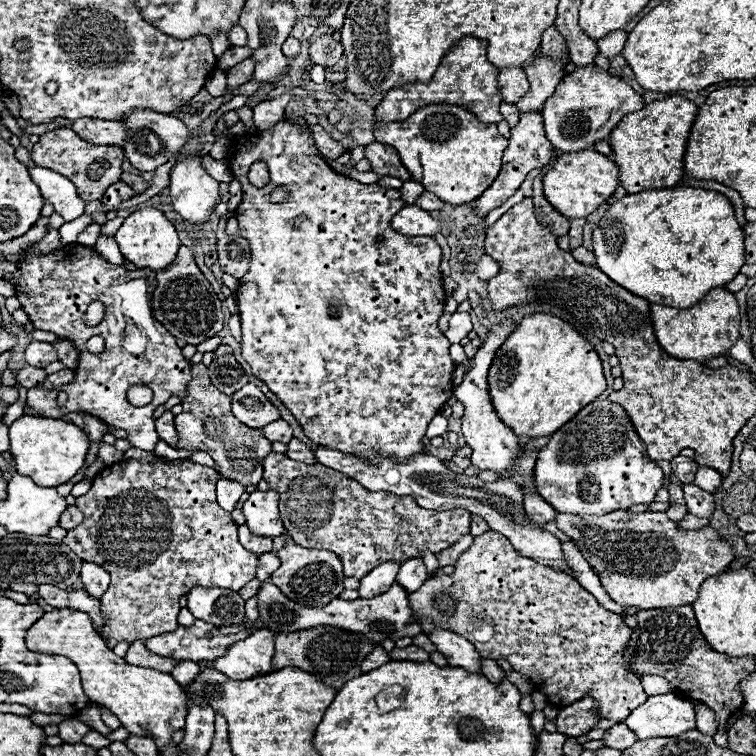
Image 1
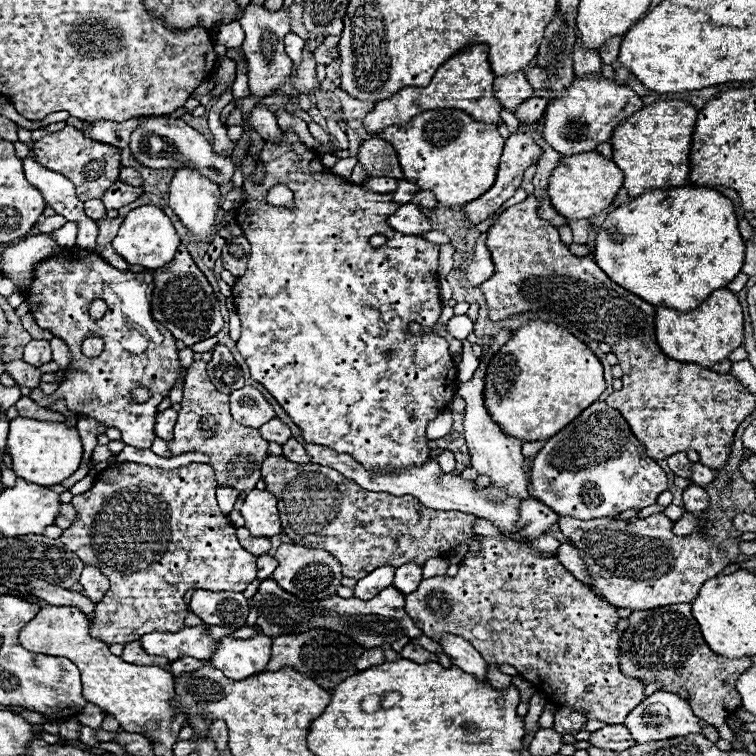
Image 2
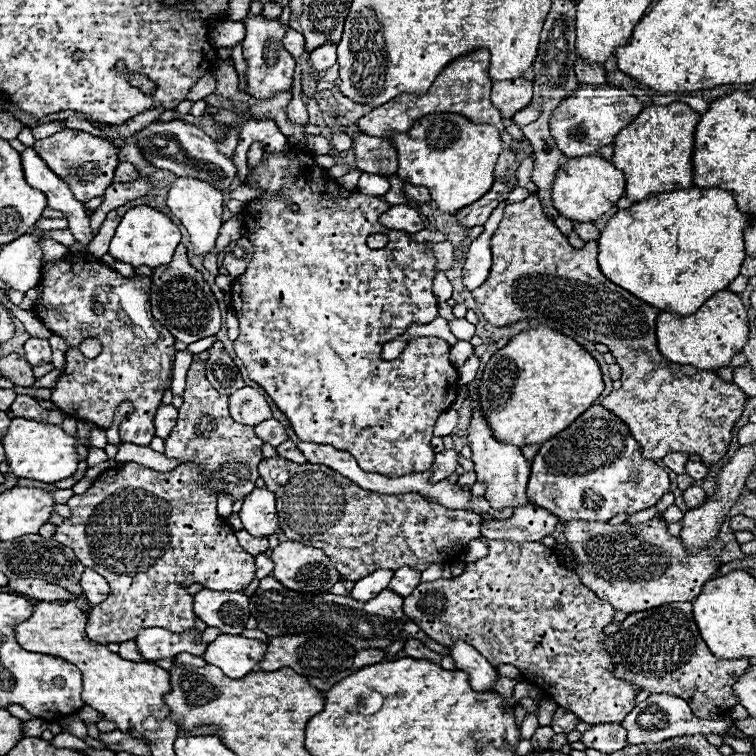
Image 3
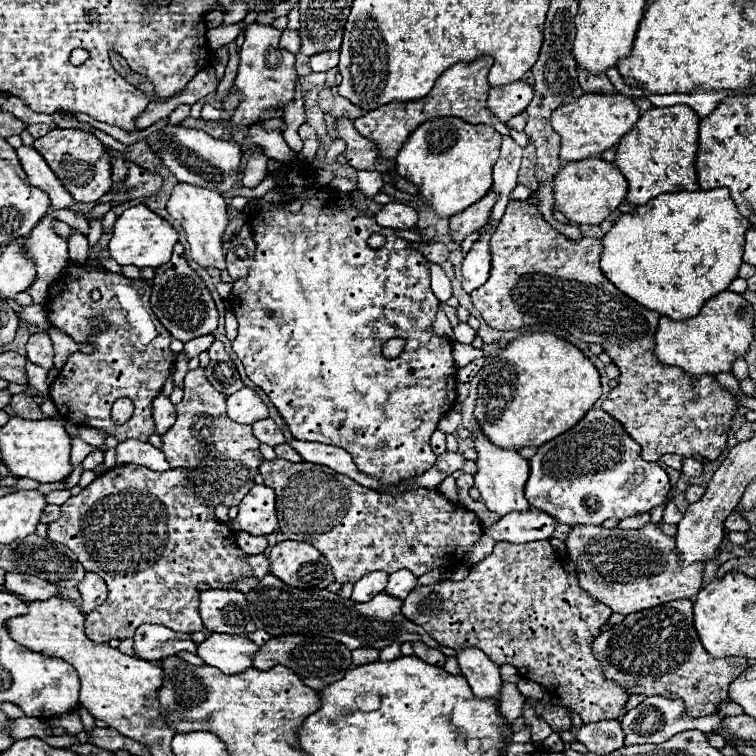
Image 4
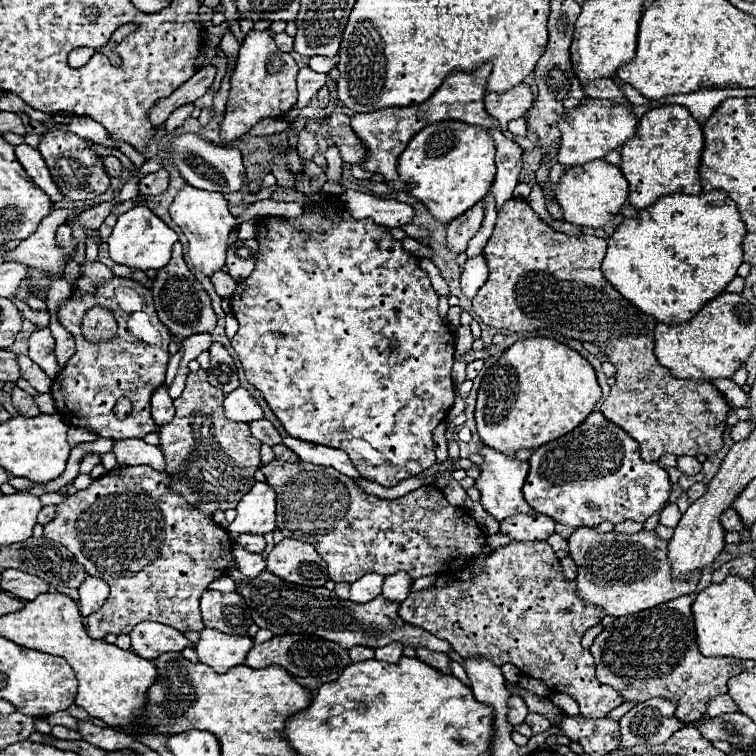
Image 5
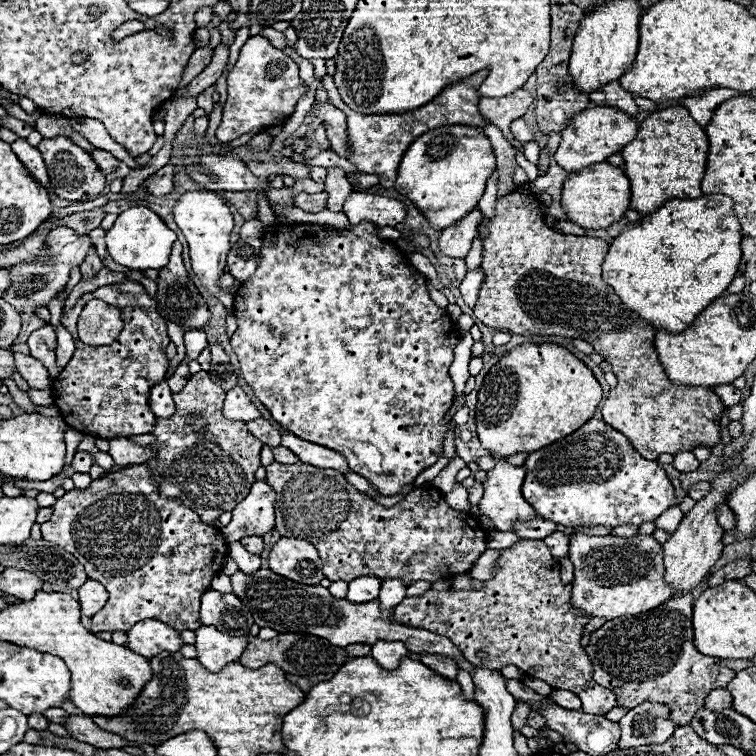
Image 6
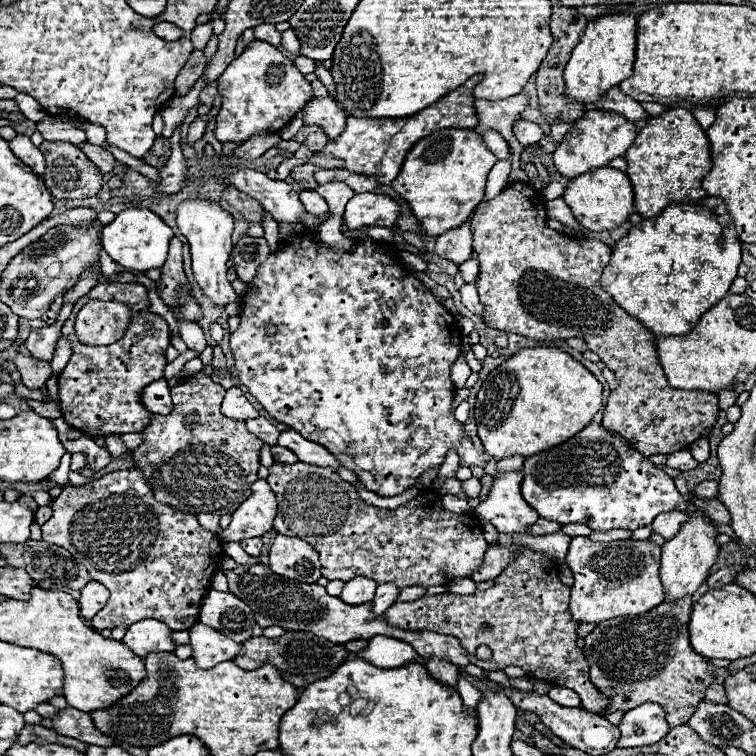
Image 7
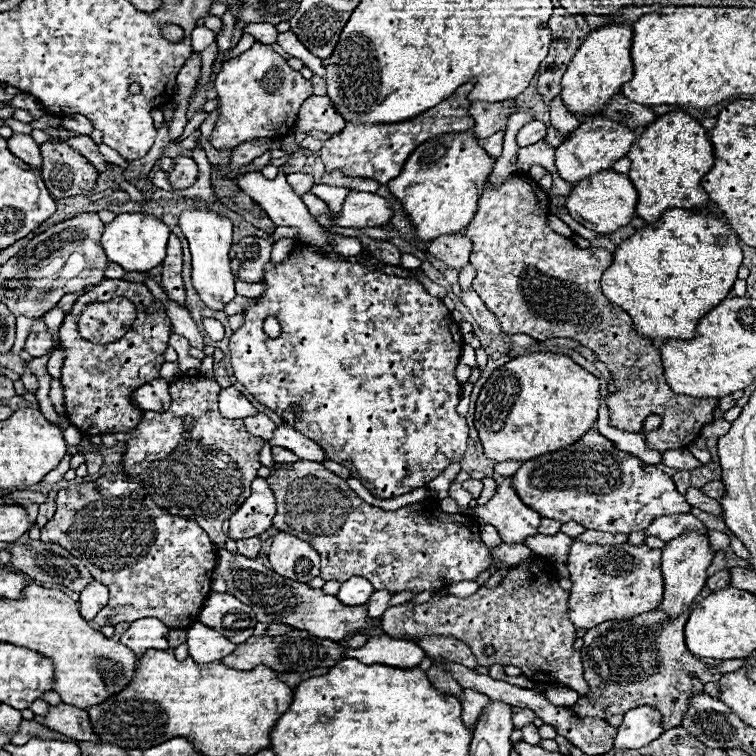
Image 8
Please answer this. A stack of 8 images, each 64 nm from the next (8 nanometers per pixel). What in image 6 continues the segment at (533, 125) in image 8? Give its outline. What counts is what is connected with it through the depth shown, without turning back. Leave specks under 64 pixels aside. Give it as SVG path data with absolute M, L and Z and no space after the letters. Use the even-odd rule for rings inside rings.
M520 118L520 120L514 120L512 124L510 124L510 130L512 130L512 134L514 134L514 138L516 140L520 140L520 142L530 142L534 136L532 136L532 132L530 132L530 128L528 128L528 124Z

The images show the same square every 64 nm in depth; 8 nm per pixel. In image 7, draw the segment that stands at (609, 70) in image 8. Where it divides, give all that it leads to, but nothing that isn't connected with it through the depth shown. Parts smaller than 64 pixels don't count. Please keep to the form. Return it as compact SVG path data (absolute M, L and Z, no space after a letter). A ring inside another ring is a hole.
M628 8L610 12L590 20L580 36L580 42L574 46L572 56L564 70L566 96L578 102L596 102L604 96L604 90L618 86L620 80L626 80L632 74L636 58L636 14Z

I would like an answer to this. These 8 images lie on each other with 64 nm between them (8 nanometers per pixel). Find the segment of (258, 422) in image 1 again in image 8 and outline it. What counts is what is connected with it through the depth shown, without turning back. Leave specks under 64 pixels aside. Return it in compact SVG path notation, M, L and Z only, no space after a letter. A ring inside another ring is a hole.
M230 386L220 392L220 414L224 418L248 418L258 412L234 386Z

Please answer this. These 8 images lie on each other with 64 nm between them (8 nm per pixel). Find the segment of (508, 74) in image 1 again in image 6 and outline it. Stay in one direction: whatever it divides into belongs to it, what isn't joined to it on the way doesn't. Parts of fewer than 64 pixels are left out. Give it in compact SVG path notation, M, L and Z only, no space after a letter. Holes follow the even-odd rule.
M518 88L516 92L502 96L502 98L480 98L480 112L490 120L490 124L496 124L504 136L510 140L516 150L520 150L520 142L514 140L510 132L510 122L522 118L532 104L532 94L524 88Z

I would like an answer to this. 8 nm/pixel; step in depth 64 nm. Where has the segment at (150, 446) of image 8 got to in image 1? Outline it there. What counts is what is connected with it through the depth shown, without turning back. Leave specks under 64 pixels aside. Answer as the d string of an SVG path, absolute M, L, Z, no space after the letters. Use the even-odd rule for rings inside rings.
M204 364L192 366L192 382L188 386L188 396L182 400L184 410L176 414L176 430L180 436L178 450L196 448L208 452L220 472L244 486L256 486L262 480L260 460L272 452L272 442L262 434L262 430L252 430L238 422L230 412L230 398L216 390L208 378L208 368Z

